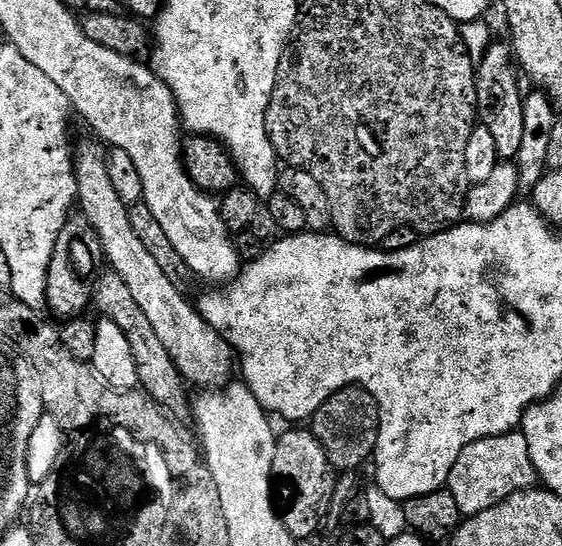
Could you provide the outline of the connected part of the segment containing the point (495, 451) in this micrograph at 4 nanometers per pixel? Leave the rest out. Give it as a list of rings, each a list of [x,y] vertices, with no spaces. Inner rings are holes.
[[[515,431],[480,439],[464,447],[460,459],[456,459],[456,467],[452,467],[448,488],[452,499],[456,499],[456,507],[460,507],[463,518],[467,518],[488,511],[488,507],[496,507],[496,503],[508,499],[513,493],[535,488],[539,481],[528,451],[528,439],[521,431]]]

